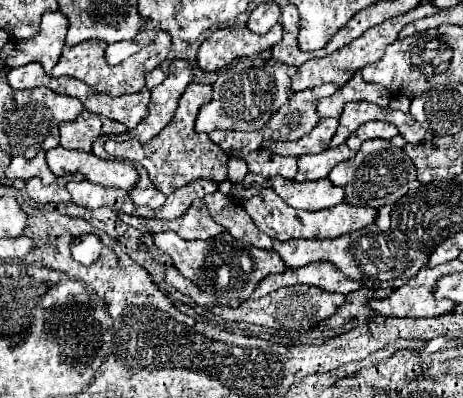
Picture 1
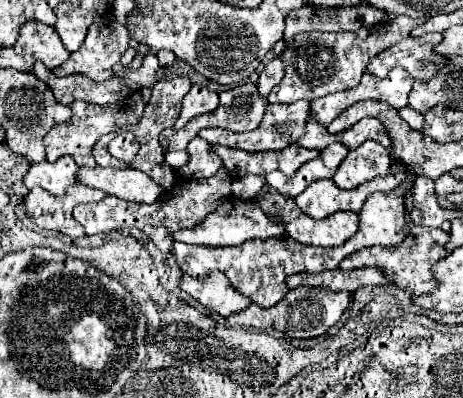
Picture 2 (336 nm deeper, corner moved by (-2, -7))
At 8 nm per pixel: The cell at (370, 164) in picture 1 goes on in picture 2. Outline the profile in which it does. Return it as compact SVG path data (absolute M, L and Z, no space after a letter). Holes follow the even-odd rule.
M366 141L360 147L352 149L344 163L340 163L332 181L340 189L354 189L374 177L390 173L390 153L376 141Z

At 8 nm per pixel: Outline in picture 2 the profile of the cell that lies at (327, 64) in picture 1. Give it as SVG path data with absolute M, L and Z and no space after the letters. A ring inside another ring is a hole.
M406 15L388 17L376 27L362 27L358 31L340 31L340 33L300 33L292 43L284 45L280 57L284 57L284 79L270 91L268 103L294 103L294 101L312 101L330 93L352 89L360 83L362 73L366 71L368 61L380 51L400 43L410 35L414 27L420 25L420 19L410 19Z

